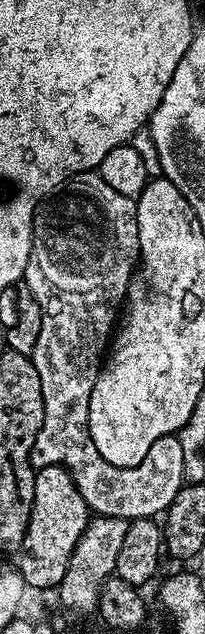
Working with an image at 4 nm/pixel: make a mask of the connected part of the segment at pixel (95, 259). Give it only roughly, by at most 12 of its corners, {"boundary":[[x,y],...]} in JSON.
{"boundary":[[81,174],[41,203],[30,457],[95,515],[167,512],[179,435],[98,454],[90,394],[139,263],[136,201]]}

